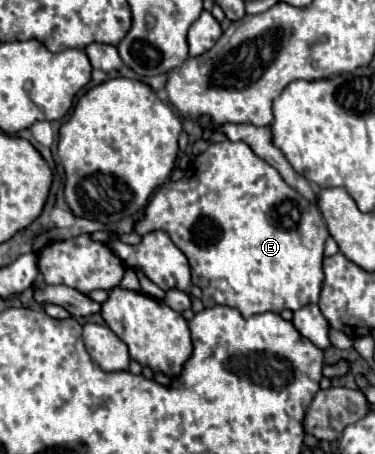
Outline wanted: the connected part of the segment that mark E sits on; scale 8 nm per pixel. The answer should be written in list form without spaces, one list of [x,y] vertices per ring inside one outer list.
[[[221,141],[221,143],[213,143],[207,147],[205,153],[197,155],[193,165],[187,169],[185,177],[179,179],[179,181],[169,181],[165,183],[163,187],[159,187],[151,201],[149,201],[149,207],[145,211],[145,219],[141,219],[137,225],[135,225],[135,231],[139,235],[147,235],[151,231],[165,231],[171,241],[185,253],[185,257],[189,259],[189,265],[191,265],[191,275],[193,275],[193,283],[201,287],[203,291],[203,305],[205,307],[213,307],[213,305],[227,305],[227,307],[233,307],[237,309],[245,319],[251,317],[251,315],[259,315],[259,313],[267,313],[267,311],[273,311],[273,313],[281,313],[283,309],[291,309],[291,311],[297,311],[305,305],[311,305],[311,303],[317,303],[319,301],[319,291],[321,291],[321,285],[323,285],[323,269],[321,269],[321,261],[323,261],[323,247],[325,247],[325,239],[329,235],[327,227],[325,227],[325,221],[323,221],[323,215],[321,211],[313,205],[313,203],[307,203],[307,199],[303,199],[295,189],[291,189],[279,175],[279,171],[275,167],[271,167],[269,163],[265,163],[261,157],[257,157],[251,147],[243,141]]]

